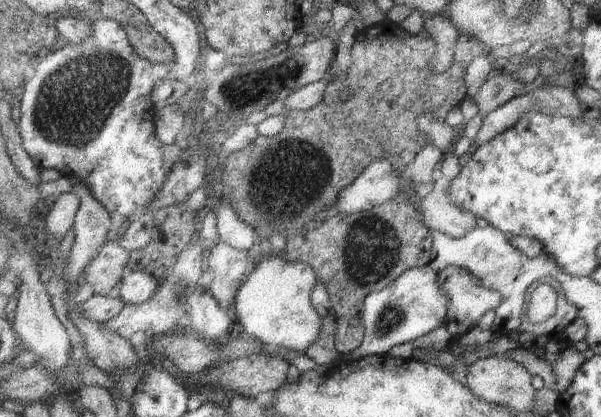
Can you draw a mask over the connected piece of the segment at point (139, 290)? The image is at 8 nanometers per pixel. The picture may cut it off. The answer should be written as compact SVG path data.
M129 270L120 287L120 297L127 304L144 304L157 295L160 284L157 278L148 271L133 272Z

